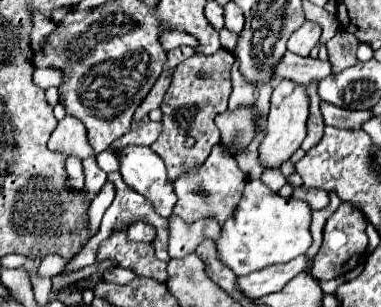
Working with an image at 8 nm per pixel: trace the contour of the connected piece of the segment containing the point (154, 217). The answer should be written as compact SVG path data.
M115 171L115 173L107 174L107 177L109 177L109 181L113 181L113 183L115 183L117 195L115 195L115 199L113 199L111 207L105 211L99 231L97 231L97 233L89 239L89 243L83 247L83 251L81 251L79 255L75 255L75 259L73 259L71 263L67 263L67 269L65 269L65 271L75 271L75 269L81 269L81 267L85 267L85 265L95 263L95 247L99 247L99 243L101 243L103 239L107 239L107 237L111 235L111 231L125 231L131 223L137 223L137 221L143 221L143 223L149 223L149 225L153 225L153 227L155 227L155 231L157 231L155 241L153 241L155 255L158 259L168 262L170 260L170 256L168 255L167 246L167 241L169 241L169 239L167 239L167 219L163 219L163 217L159 217L159 215L155 213L155 209L150 201L148 201L145 197L141 197L141 195L139 195L137 191L133 191L131 187L127 187L127 183L123 183L123 179L121 179L121 175L119 175L117 171Z

